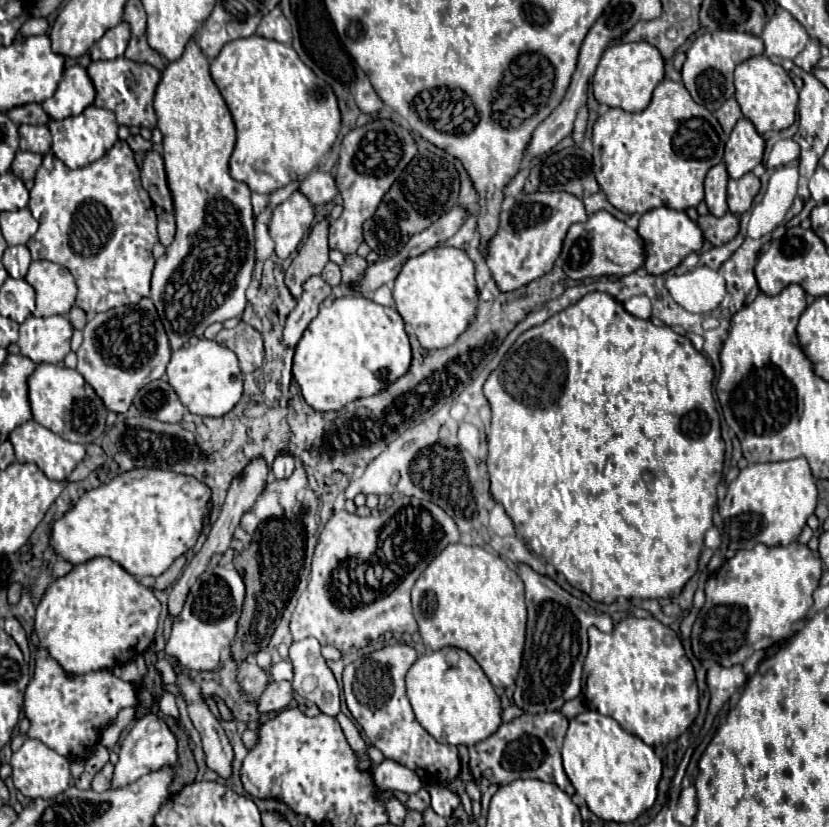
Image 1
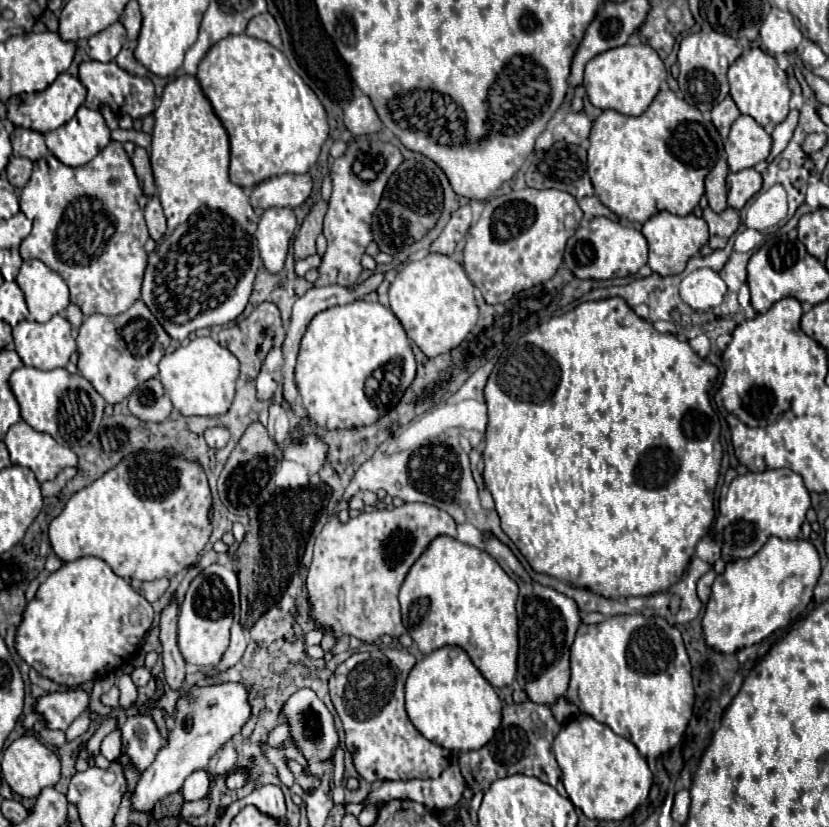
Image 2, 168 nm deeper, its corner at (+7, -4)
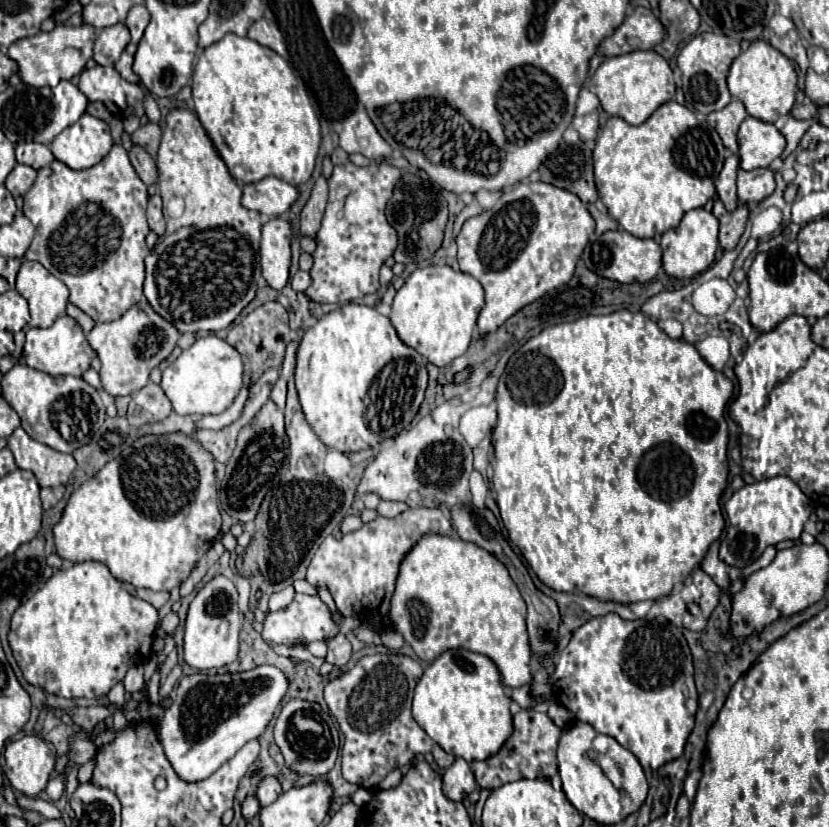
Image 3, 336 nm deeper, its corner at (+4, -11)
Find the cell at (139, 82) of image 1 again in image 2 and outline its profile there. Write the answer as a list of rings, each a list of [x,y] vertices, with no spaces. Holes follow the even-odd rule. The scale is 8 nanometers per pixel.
[[[84,61],[84,63],[80,63],[78,79],[88,89],[88,97],[86,97],[86,103],[84,103],[88,109],[100,109],[102,103],[108,103],[108,107],[116,115],[128,113],[134,119],[144,119],[148,113],[154,111],[154,85],[152,85],[152,81],[148,77],[140,79],[140,77],[134,77],[134,75],[128,75],[114,61],[110,61],[110,63]]]

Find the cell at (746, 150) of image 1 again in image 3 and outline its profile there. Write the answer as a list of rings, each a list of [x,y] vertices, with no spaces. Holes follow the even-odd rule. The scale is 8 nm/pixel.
[[[747,116],[739,126],[739,166],[743,170],[767,168],[785,148],[783,134],[761,120]]]

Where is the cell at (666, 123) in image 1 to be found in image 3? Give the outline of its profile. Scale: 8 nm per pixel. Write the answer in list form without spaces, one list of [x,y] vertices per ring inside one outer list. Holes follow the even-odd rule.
[[[671,100],[661,104],[647,122],[639,126],[627,124],[623,118],[609,118],[603,126],[595,150],[595,184],[599,198],[607,206],[609,214],[633,236],[655,238],[665,230],[675,228],[685,212],[703,208],[707,200],[715,194],[713,180],[719,176],[725,162],[725,146],[719,134],[707,124],[705,118],[691,112],[687,106]]]

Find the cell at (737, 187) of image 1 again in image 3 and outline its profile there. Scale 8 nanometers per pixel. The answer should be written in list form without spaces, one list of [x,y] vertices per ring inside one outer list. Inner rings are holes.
[[[759,168],[759,170],[751,170],[751,172],[739,170],[739,174],[737,174],[739,204],[749,206],[753,202],[761,202],[767,196],[771,196],[773,190],[775,190],[775,180],[773,180],[771,170],[767,170],[767,168]]]

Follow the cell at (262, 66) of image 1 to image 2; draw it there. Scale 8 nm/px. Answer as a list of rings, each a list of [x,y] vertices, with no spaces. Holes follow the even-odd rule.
[[[246,33],[228,35],[208,49],[198,65],[196,79],[208,97],[216,117],[222,121],[230,139],[230,181],[252,189],[260,181],[284,175],[306,173],[320,155],[320,147],[328,139],[328,119],[314,91],[290,67],[286,55],[266,41],[248,37]]]

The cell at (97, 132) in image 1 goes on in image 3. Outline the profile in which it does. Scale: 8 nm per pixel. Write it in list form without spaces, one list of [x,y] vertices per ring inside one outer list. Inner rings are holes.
[[[83,114],[77,124],[65,128],[49,148],[53,156],[71,170],[87,170],[101,162],[111,146],[109,126],[91,114]]]

